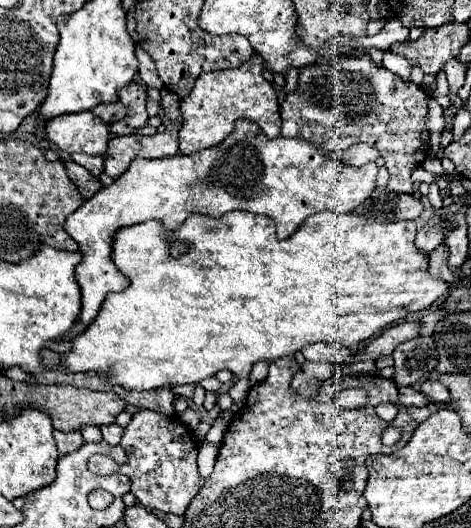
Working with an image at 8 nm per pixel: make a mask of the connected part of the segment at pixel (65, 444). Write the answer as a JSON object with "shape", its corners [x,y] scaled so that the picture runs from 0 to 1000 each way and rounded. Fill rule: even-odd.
{"shape":[[[117,814],[113,818],[113,826],[117,826],[117,833],[121,833],[121,845],[125,845],[125,856],[130,860],[146,860],[146,856],[159,856],[159,852],[168,852],[172,845],[176,845],[176,826],[172,826],[172,818],[125,818],[125,814]]]}

